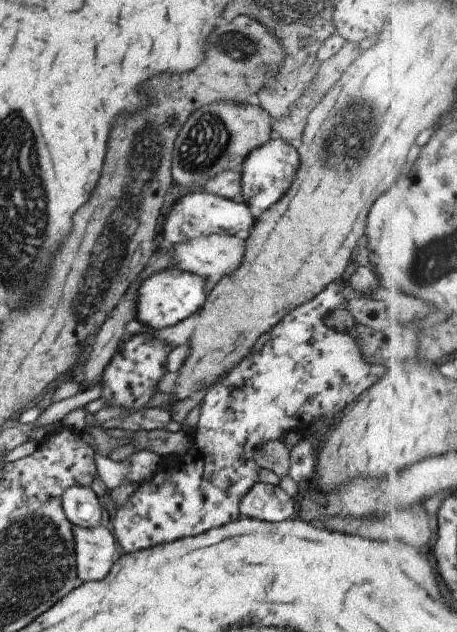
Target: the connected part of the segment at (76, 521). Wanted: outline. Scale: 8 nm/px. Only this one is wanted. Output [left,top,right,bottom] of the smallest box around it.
[61,485,102,526]

